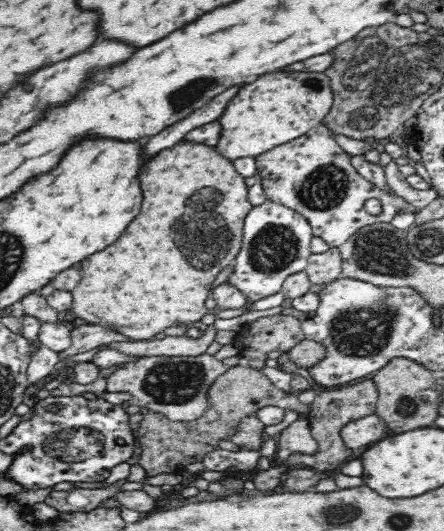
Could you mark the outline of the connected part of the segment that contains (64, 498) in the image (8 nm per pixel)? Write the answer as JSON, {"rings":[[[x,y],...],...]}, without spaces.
{"rings":[[[128,478],[121,479],[111,484],[107,488],[84,489],[76,488],[70,492],[60,491],[59,494],[50,494],[45,499],[47,505],[54,505],[59,509],[59,513],[67,511],[91,511],[103,500],[111,499],[121,489],[121,485],[127,483]]]}

